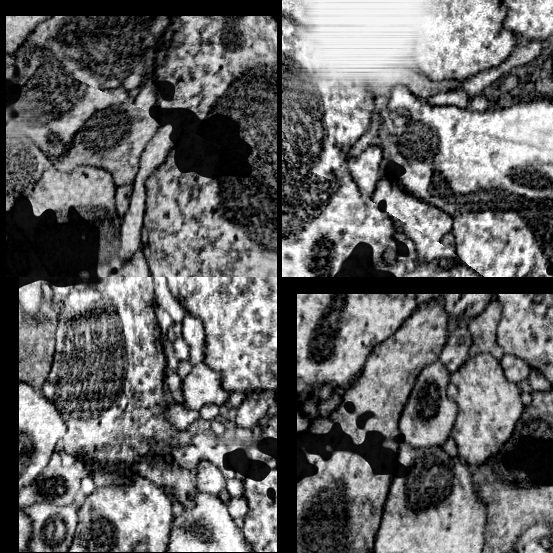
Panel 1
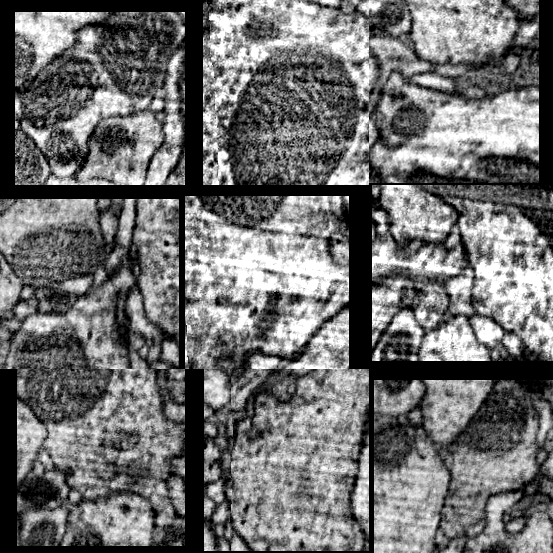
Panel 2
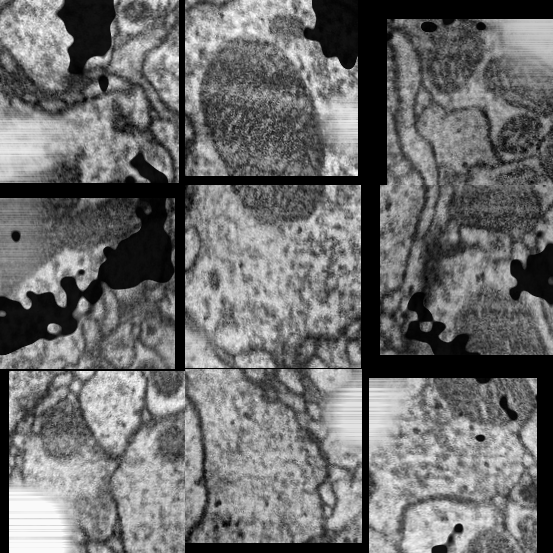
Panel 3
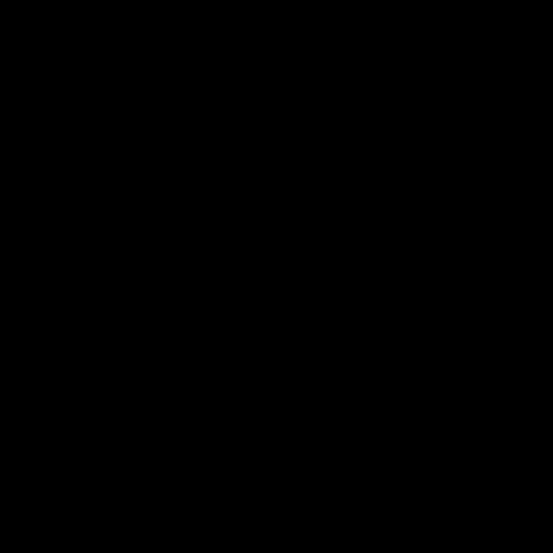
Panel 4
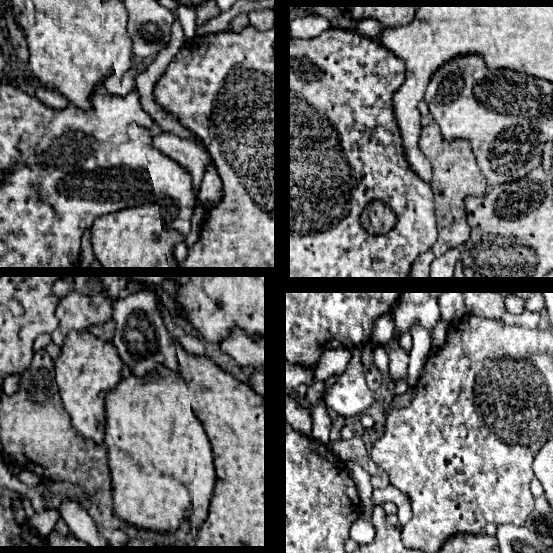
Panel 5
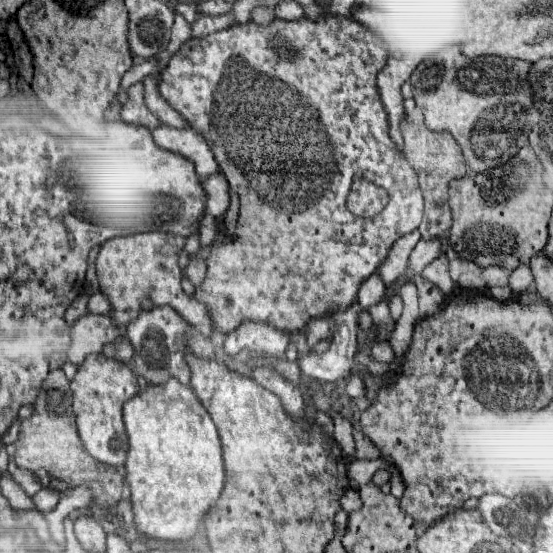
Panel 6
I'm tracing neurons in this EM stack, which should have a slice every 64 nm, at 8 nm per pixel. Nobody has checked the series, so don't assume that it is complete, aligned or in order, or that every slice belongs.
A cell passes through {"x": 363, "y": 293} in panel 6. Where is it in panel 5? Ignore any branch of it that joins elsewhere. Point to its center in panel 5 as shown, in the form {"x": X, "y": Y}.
{"x": 384, "y": 330}

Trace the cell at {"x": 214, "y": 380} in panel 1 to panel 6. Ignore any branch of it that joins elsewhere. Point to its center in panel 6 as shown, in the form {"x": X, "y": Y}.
{"x": 336, "y": 363}

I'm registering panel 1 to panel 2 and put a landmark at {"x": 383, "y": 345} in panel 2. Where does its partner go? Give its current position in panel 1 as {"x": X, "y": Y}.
{"x": 416, "y": 387}

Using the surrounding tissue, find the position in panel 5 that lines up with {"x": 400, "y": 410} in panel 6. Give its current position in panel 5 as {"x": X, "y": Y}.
{"x": 412, "y": 439}

